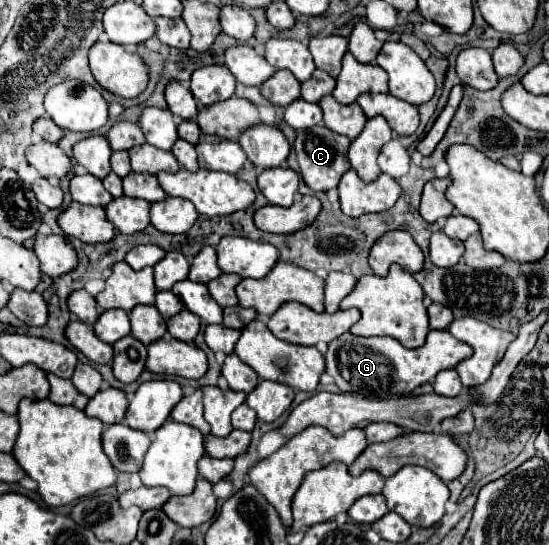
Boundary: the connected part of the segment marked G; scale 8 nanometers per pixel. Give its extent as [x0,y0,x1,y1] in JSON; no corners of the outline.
[325,331,473,399]

